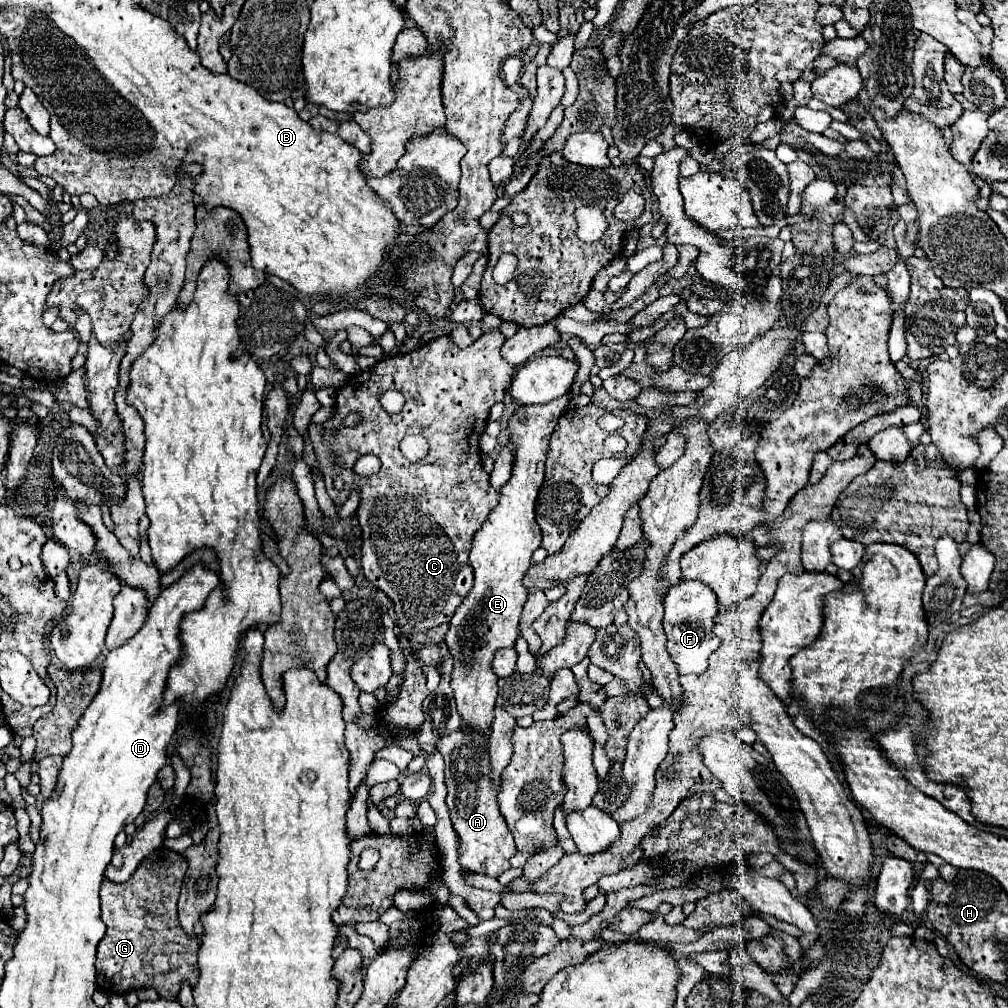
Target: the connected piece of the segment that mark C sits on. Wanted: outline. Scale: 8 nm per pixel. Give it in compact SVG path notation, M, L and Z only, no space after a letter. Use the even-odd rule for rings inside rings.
M493 329L489 333L483 333L467 349L459 349L449 337L437 337L411 353L405 353L405 355L397 353L385 361L379 361L369 371L361 371L357 375L347 377L347 383L337 391L335 415L323 425L309 427L315 457L321 465L327 493L333 499L333 503L341 507L353 489L361 497L357 517L363 529L363 547L361 547L363 575L377 589L383 589L383 593L393 601L393 609L397 617L395 621L397 621L397 627L401 629L401 649L403 649L407 663L405 663L403 681L399 687L399 697L387 703L385 707L377 709L377 725L381 725L379 731L385 729L389 739L397 737L399 731L413 733L425 721L421 705L423 705L423 699L429 695L429 689L425 685L423 665L419 659L415 659L413 645L409 643L409 639L413 633L423 633L441 623L451 621L455 609L467 597L471 589L469 549L471 549L473 535L481 529L489 513L499 503L499 491L491 487L489 475L483 471L483 465L481 465L479 437L485 431L485 421L487 421L491 405L497 401L503 401L507 393L507 385L511 383L511 377L515 375L515 365L509 365L501 357L503 343L505 343L505 337L501 335L501 331ZM389 389L395 389L405 395L405 407L397 415L387 415L379 403L379 395ZM351 413L359 413L361 423L357 423L355 427L345 427L345 417ZM325 429L335 431L335 437L329 445L323 443ZM411 433L425 437L429 443L427 457L415 463L407 461L399 451L401 439ZM331 453L337 453L343 457L341 467L335 467L331 463ZM363 455L377 455L381 461L381 469L371 477L359 477L353 471L353 465ZM333 475L341 475L345 481L345 487L341 491L333 487Z

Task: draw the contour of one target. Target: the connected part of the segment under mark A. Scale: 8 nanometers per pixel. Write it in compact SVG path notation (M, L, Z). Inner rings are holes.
M457 729L451 735L447 735L445 739L437 741L437 751L443 755L443 761L445 761L445 785L449 789L447 807L451 813L453 829L457 831L457 837L459 837L461 871L485 873L489 877L499 877L503 871L509 869L509 859L517 853L517 849L513 843L513 835L511 835L507 823L503 821L503 815L499 813L497 789L495 789L495 785L491 785L491 779L487 777L487 769L489 769L487 745L489 745L489 737L483 737L481 733L465 733L465 731Z

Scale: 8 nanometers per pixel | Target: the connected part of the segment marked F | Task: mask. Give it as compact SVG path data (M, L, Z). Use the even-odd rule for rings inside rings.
M681 581L679 585L673 585L667 591L663 607L665 607L663 629L667 635L667 651L675 661L679 673L703 675L709 667L711 653L719 647L719 639L713 633L713 621L717 615L715 593L699 581Z

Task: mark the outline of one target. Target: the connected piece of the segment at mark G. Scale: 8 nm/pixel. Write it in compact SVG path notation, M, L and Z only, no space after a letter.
M157 849L147 855L133 877L117 887L111 881L101 885L101 919L107 925L105 937L97 945L97 985L103 993L129 993L141 987L153 987L161 997L175 997L181 989L181 981L195 985L199 977L197 949L199 943L179 929L177 921L177 897L185 879L187 861L183 855L167 849Z

